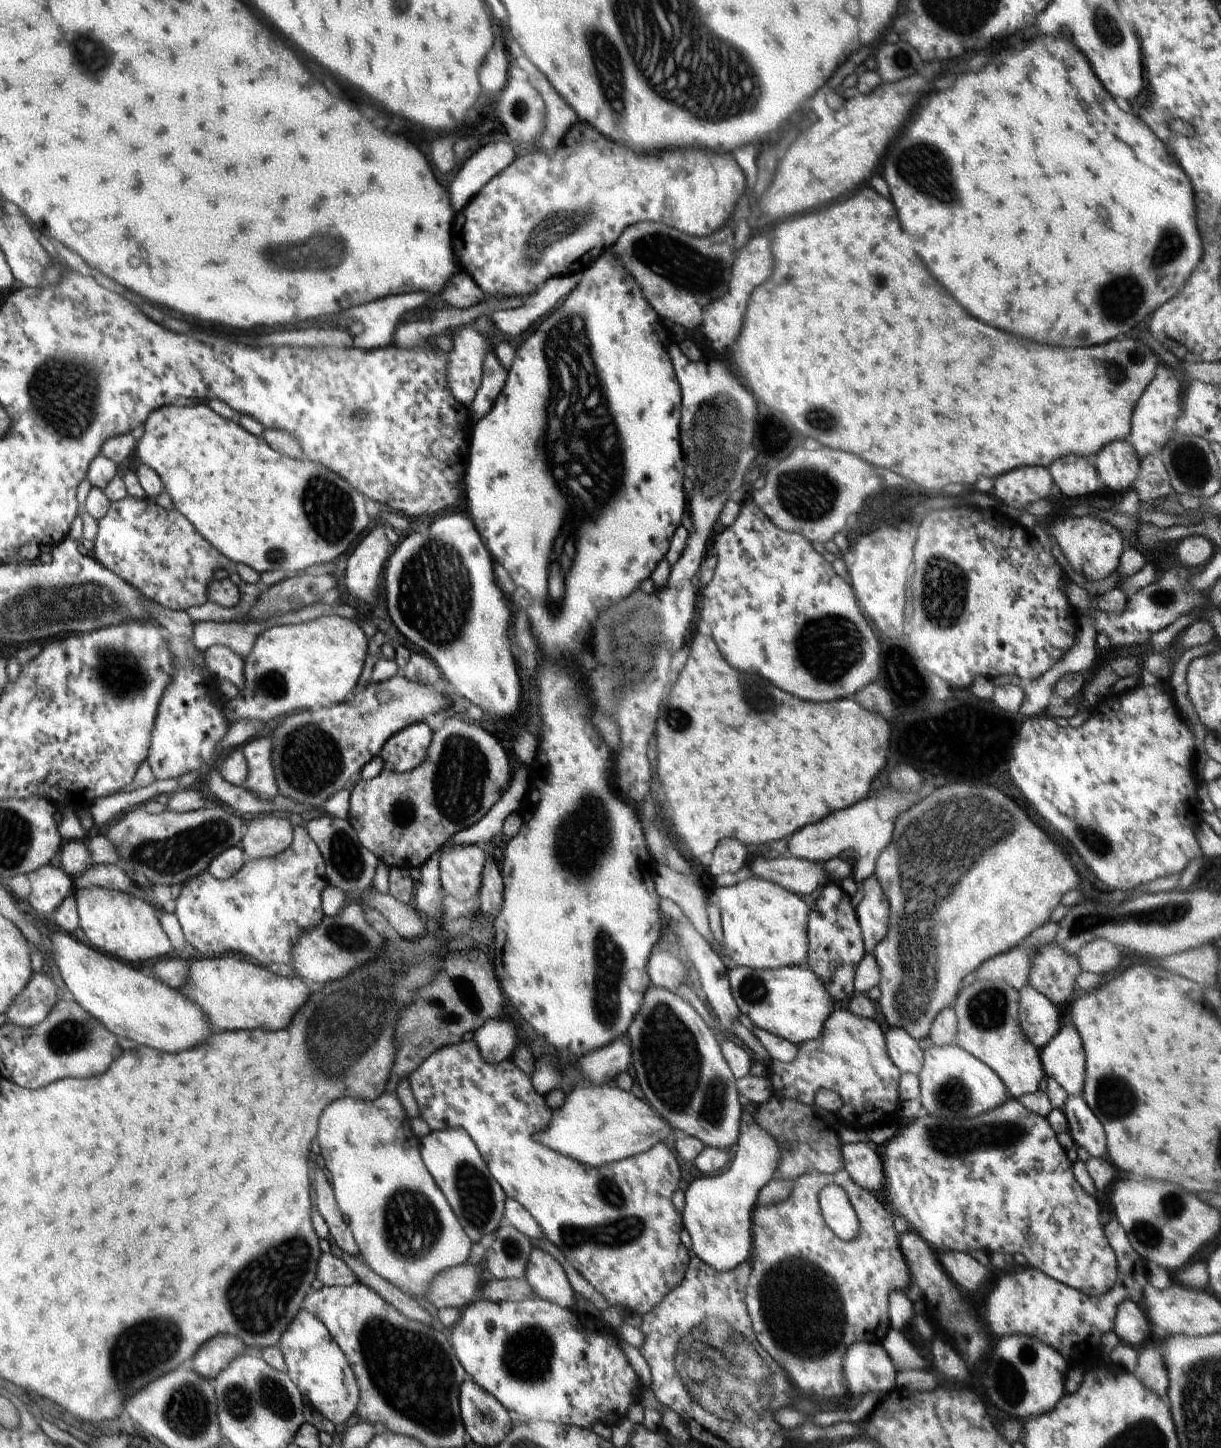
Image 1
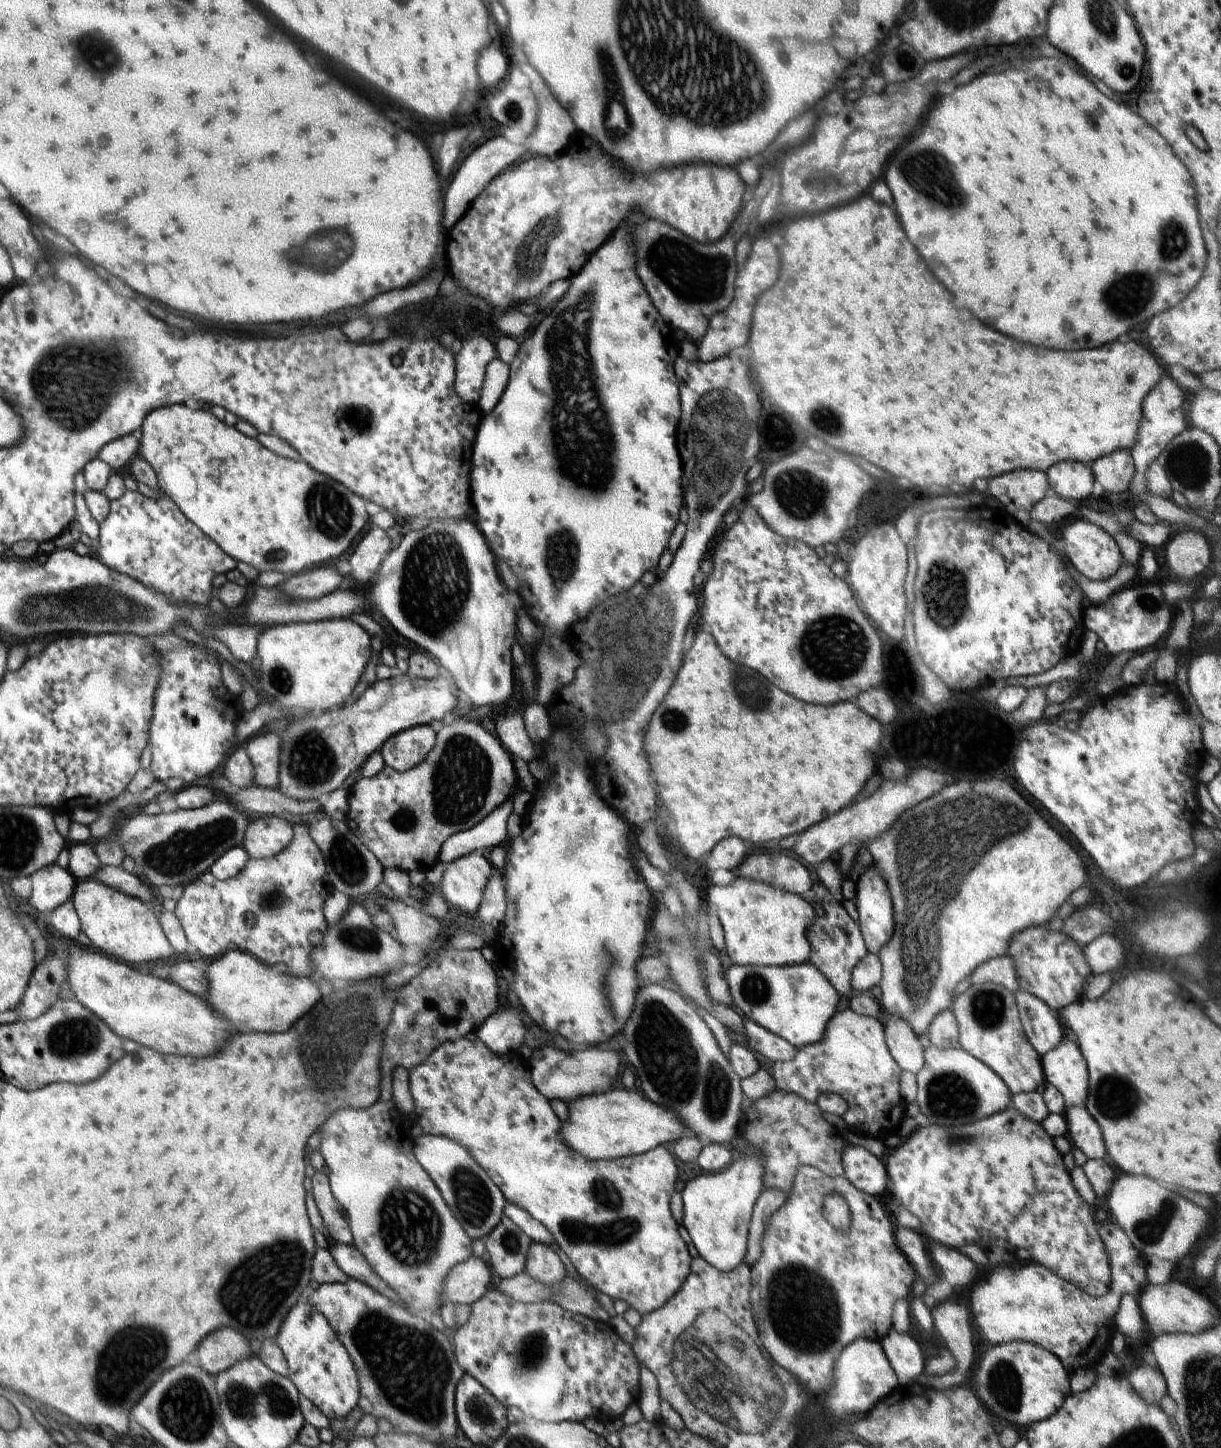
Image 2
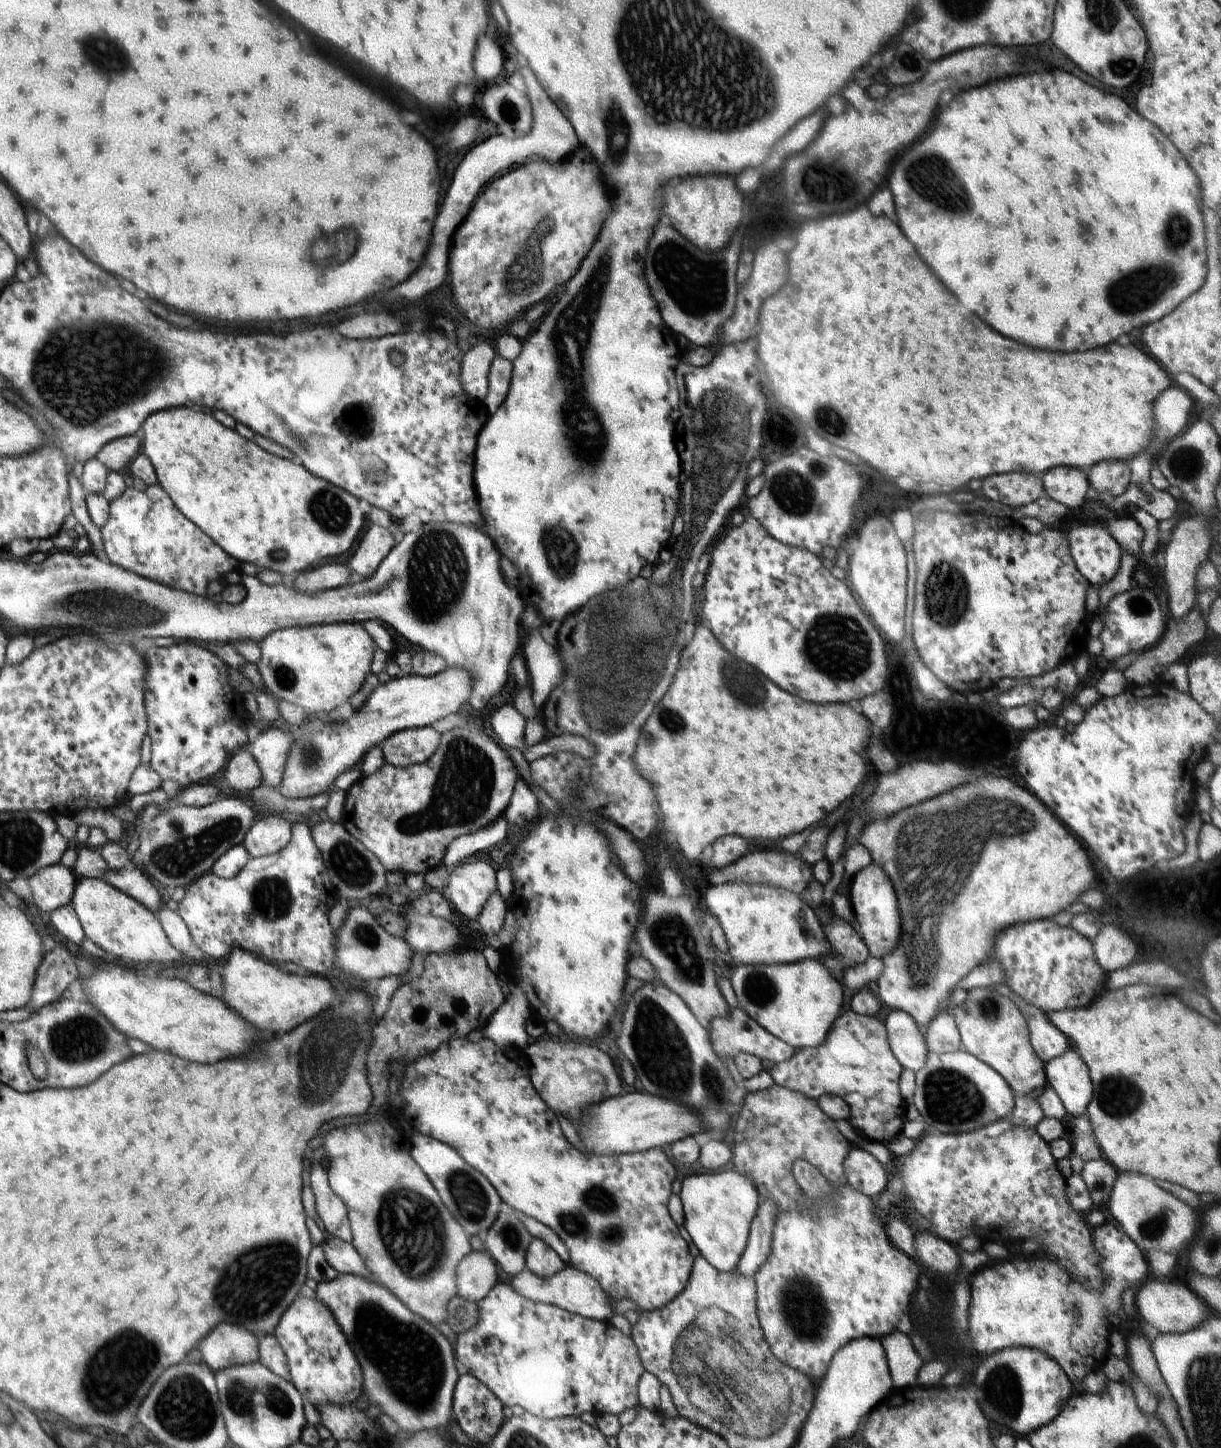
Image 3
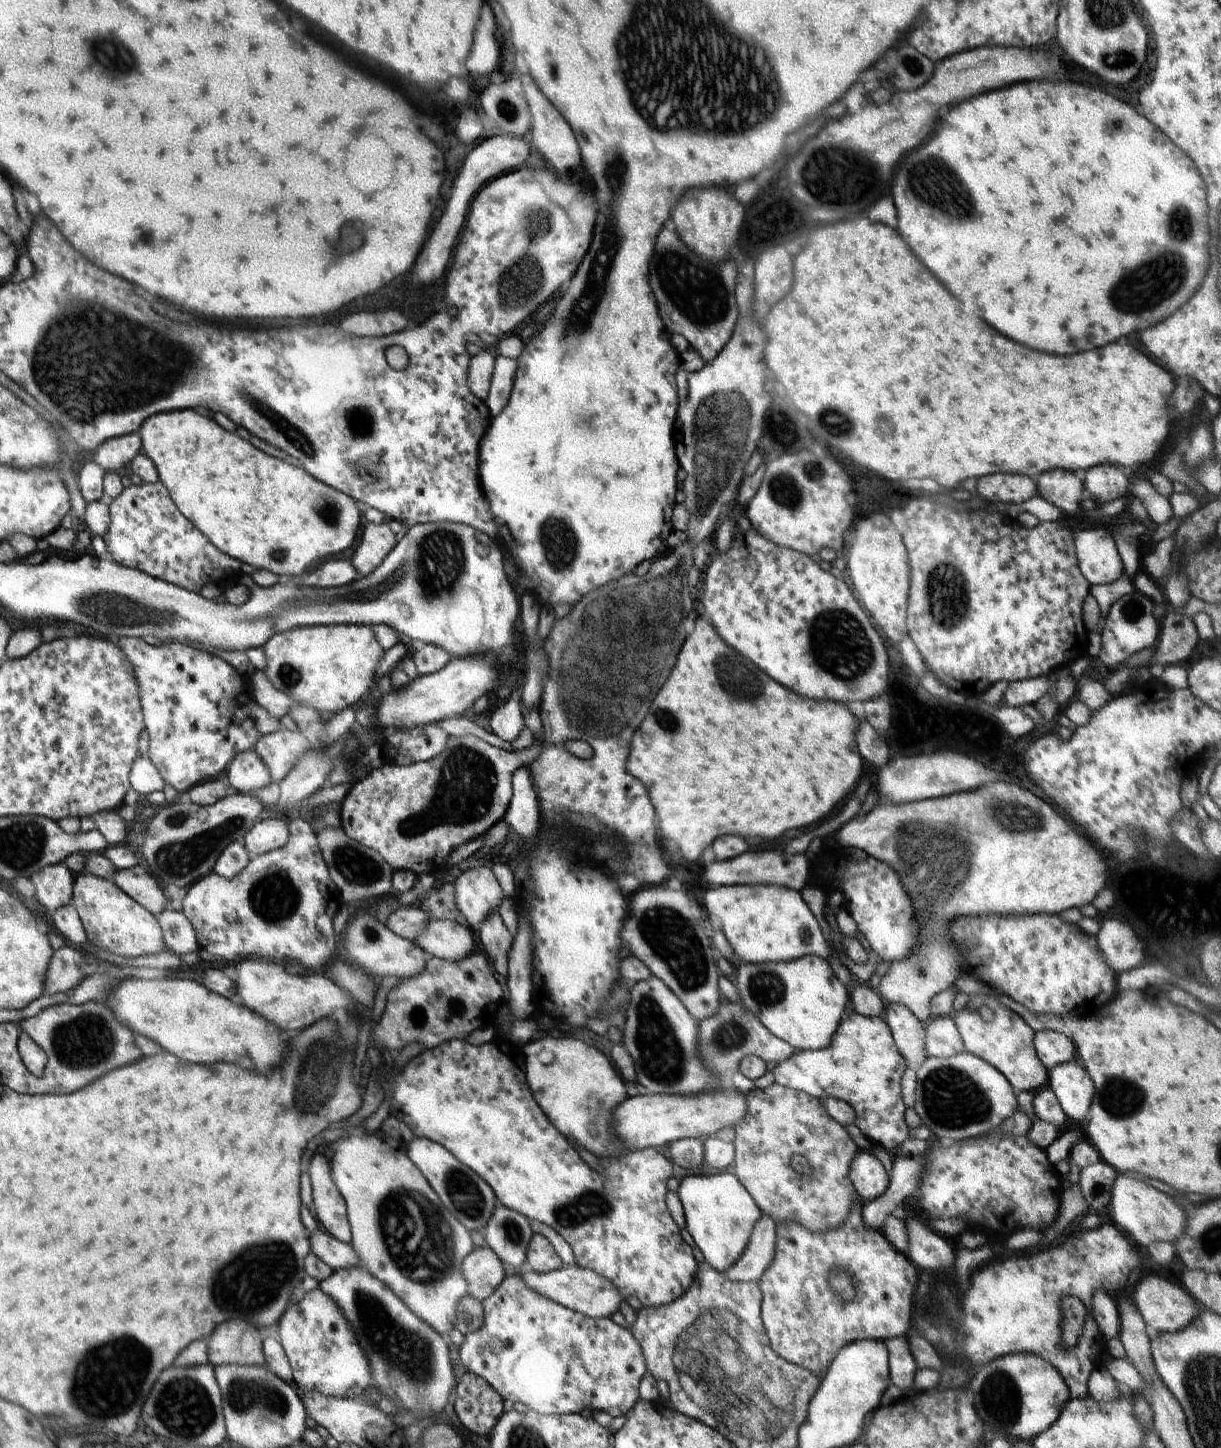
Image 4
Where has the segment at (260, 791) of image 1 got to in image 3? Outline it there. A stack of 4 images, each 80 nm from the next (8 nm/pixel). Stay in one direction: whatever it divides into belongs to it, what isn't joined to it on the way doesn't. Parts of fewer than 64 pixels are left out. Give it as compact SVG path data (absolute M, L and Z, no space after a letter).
M276 728L255 732L247 750L256 760L264 783L279 788L284 768L293 748L294 740L287 733Z

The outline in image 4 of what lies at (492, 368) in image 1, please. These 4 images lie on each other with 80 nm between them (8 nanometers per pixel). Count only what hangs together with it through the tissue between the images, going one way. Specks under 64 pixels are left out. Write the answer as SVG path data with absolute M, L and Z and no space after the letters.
M502 355L495 357L489 395L484 401L491 416L498 416L508 404L517 368L517 359L506 358Z

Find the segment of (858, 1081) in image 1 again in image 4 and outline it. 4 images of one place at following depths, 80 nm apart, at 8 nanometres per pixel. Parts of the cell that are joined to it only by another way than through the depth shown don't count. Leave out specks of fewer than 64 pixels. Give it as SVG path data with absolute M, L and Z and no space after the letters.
M855 1013L840 1022L830 1046L821 1050L796 1051L788 1060L777 1063L772 1074L775 1083L784 1088L798 1090L820 1100L833 1097L850 1104L856 1114L854 1125L874 1146L895 1155L898 1146L910 1138L905 1120L907 1107L901 1096L900 1084L906 1068L885 1020Z

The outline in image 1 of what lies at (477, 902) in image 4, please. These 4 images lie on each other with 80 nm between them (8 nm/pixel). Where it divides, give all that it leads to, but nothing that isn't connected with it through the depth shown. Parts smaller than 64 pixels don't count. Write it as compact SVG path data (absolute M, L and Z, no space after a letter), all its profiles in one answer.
M444 844L438 851L441 887L460 902L479 893L482 871L487 861L478 845L456 847Z

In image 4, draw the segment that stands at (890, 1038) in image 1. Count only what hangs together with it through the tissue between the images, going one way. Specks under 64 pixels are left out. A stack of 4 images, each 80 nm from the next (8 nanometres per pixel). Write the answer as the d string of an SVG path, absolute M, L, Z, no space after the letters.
M890 1004L886 1015L885 1023L907 1068L911 1065L922 1066L927 1058L922 1024L910 1010L900 1004Z

